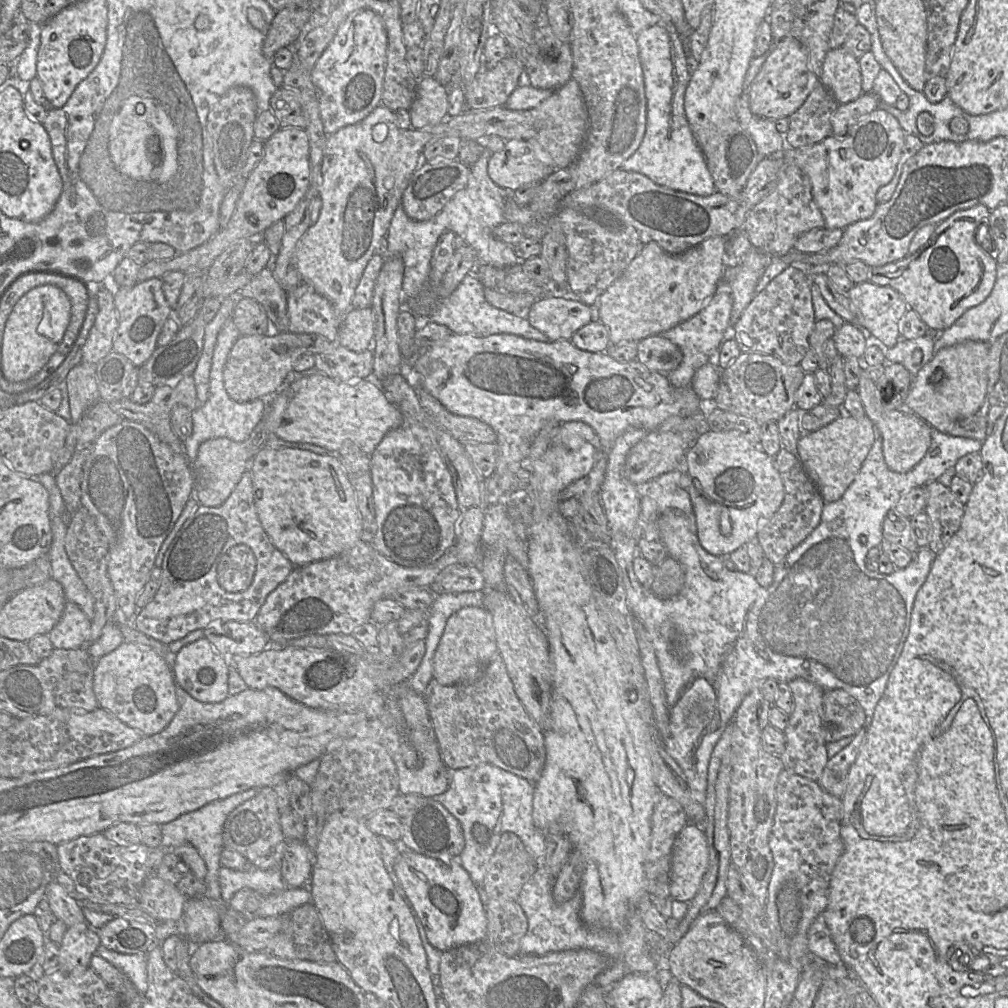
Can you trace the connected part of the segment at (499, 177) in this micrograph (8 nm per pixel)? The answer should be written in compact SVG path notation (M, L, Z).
M511 139L506 141L502 151L491 155L488 162L488 176L491 181L503 189L513 192L524 185L540 183L555 170L552 161L536 141Z

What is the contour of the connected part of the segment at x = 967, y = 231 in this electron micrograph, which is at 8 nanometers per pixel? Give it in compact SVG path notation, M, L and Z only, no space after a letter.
M984 205L955 212L936 226L930 239L918 251L898 261L870 268L868 282L890 286L898 291L908 307L920 316L930 330L942 332L948 329L968 309L985 301L994 287L998 263L975 243L974 232L981 222L988 220L990 212Z

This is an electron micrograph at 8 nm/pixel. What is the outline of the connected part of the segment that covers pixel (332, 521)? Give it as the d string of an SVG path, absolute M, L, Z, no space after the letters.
M296 448L266 449L256 453L249 470L258 518L274 546L294 566L339 556L365 539L356 494L347 473L334 455L319 455Z

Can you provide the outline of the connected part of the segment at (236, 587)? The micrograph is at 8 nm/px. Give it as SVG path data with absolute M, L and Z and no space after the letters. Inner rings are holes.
M236 545L220 558L216 570L217 581L227 592L243 592L252 584L255 571L253 551L247 545Z

